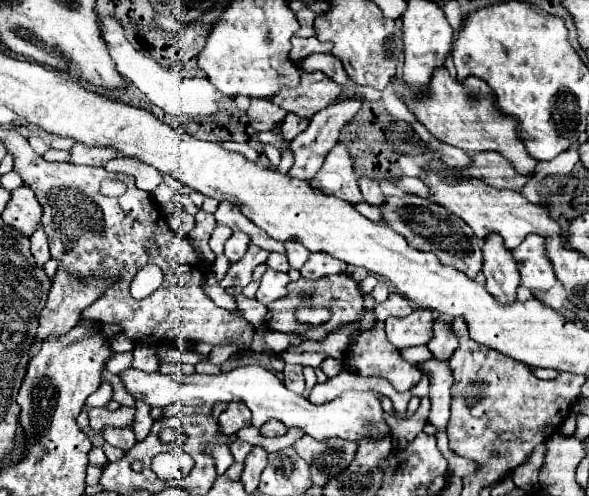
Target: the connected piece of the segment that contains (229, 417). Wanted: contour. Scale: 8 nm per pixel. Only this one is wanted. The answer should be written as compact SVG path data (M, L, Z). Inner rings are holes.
M229 403L227 411L223 411L221 417L219 417L221 431L231 435L231 433L235 433L237 429L241 429L245 425L251 425L251 411L249 411L249 407L245 407L243 403Z

